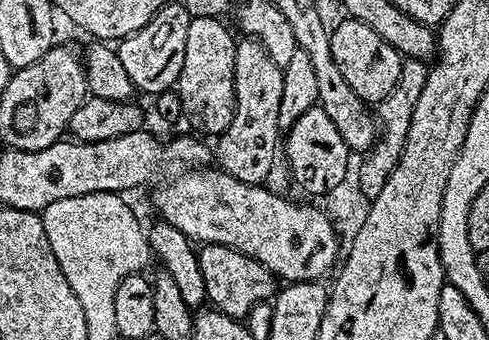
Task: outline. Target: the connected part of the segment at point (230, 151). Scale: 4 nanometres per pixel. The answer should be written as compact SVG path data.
M242 38L235 46L234 113L227 128L217 137L216 164L240 182L262 184L274 168L274 155L280 152L280 98L284 90L282 69L272 62L259 40Z

